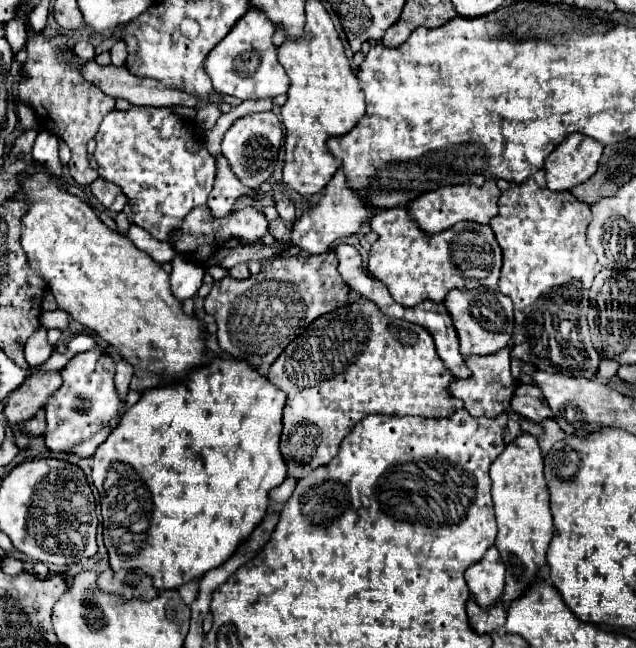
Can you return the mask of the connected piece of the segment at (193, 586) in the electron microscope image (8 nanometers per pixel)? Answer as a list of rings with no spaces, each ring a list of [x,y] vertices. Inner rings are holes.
[[[189,582],[178,588],[180,597],[185,604],[190,605],[198,595],[198,584],[195,582]]]

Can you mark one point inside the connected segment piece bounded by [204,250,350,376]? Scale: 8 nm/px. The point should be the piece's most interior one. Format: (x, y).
(257, 318)

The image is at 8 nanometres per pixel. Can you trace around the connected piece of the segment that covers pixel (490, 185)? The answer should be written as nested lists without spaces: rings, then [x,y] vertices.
[[[488,180],[482,188],[478,188],[474,184],[436,188],[436,190],[430,190],[426,194],[418,196],[414,202],[410,202],[404,208],[408,210],[408,216],[414,218],[416,224],[420,224],[418,226],[420,230],[424,230],[426,234],[436,234],[436,232],[448,230],[450,226],[454,226],[456,222],[462,222],[462,220],[488,224],[498,212],[498,198],[500,198],[500,190],[496,186],[496,180]]]

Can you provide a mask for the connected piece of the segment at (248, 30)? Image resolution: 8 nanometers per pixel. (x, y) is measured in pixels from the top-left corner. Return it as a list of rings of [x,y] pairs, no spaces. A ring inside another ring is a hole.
[[[252,8],[246,12],[242,20],[230,30],[230,34],[206,56],[204,72],[210,76],[212,86],[220,94],[230,94],[240,100],[248,98],[276,98],[280,94],[288,92],[288,76],[280,62],[276,60],[276,48],[272,44],[274,24],[262,16],[262,12],[252,12]]]

